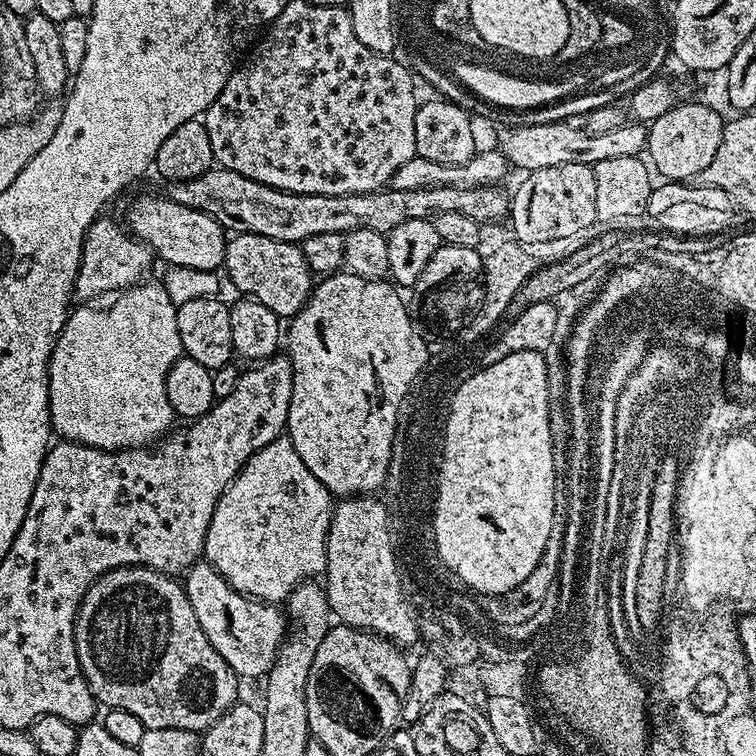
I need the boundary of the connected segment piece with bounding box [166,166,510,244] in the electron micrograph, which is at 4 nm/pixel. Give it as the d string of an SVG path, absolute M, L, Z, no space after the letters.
M219 166L207 168L202 174L198 174L198 178L190 178L189 180L177 180L167 185L166 195L168 199L178 202L182 206L190 206L190 210L202 210L202 214L210 214L210 218L214 218L223 226L229 233L239 234L242 232L253 232L254 234L262 234L266 238L278 238L285 240L291 244L302 242L306 238L310 238L310 234L338 234L350 233L354 230L374 230L375 232L383 232L385 234L392 232L394 226L402 226L402 222L406 222L410 218L422 218L423 220L429 219L433 214L438 212L453 212L454 214L466 214L470 218L487 222L487 220L500 220L509 215L510 212L510 196L506 191L503 192L503 187L489 186L486 188L459 188L458 186L434 186L426 190L394 190L392 187L382 188L378 192L367 192L366 194L294 194L293 192L283 192L277 188L271 188L265 184L254 182L250 178L246 178L242 174L234 174L234 170L226 170Z

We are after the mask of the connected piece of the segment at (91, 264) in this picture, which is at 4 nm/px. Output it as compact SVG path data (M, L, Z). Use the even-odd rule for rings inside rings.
M98 218L90 226L84 239L82 262L76 279L75 299L80 302L95 301L95 296L104 296L107 292L119 294L145 279L148 267L154 261L154 253L147 244L137 240L123 223Z

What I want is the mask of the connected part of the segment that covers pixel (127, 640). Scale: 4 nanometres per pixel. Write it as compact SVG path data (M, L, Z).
M115 568L92 583L76 615L76 649L97 705L126 710L134 714L145 729L177 728L203 734L237 703L239 697L236 695L240 692L241 681L236 672L226 666L222 654L210 646L210 638L202 634L202 626L198 626L194 606L190 606L183 583L175 575L153 568Z

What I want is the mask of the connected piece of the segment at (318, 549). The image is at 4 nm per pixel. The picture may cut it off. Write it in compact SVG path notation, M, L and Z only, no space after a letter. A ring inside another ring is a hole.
M282 434L255 452L222 494L206 530L204 556L234 590L279 605L299 584L323 573L333 507L328 487L306 470Z

